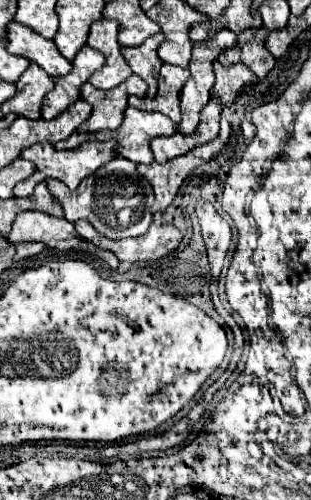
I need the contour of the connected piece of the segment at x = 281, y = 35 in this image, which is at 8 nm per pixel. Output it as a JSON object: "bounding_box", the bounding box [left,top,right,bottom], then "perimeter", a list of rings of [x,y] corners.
{"bounding_box":[266,29,290,59],"perimeter":[[[278,29],[278,31],[272,31],[268,37],[266,37],[266,47],[268,51],[278,59],[284,55],[284,51],[288,49],[290,45],[290,35],[286,29]]]}

